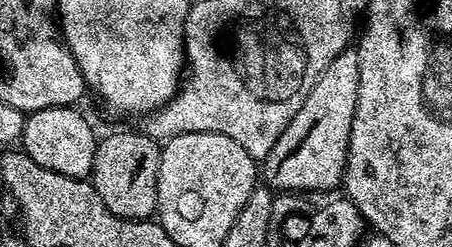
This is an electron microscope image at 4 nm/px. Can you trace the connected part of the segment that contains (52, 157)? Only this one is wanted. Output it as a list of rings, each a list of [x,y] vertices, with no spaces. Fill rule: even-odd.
[[[61,105],[44,107],[44,111],[29,114],[20,138],[21,152],[40,163],[40,167],[48,167],[48,171],[69,177],[89,178],[99,138],[94,137],[89,119],[80,110],[78,107]]]

